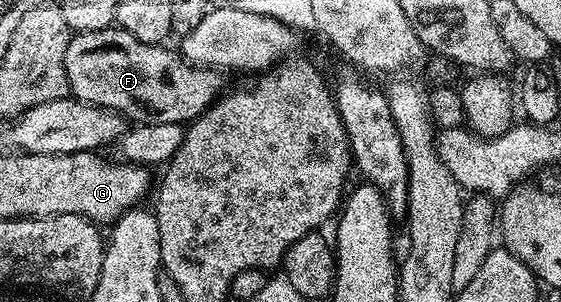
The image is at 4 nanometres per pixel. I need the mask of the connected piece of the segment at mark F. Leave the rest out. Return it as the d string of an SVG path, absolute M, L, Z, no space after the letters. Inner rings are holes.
M120 28L74 33L65 57L69 94L122 114L133 124L188 124L221 97L226 75L220 70L190 66L176 49L167 47L149 46Z

